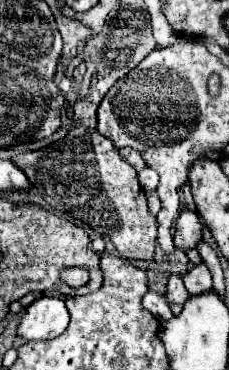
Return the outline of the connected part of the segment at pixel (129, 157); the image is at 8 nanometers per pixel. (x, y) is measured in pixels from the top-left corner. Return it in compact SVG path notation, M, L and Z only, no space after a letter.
M119 149L119 155L135 169L135 171L143 171L147 167L145 159L135 151L135 149Z

